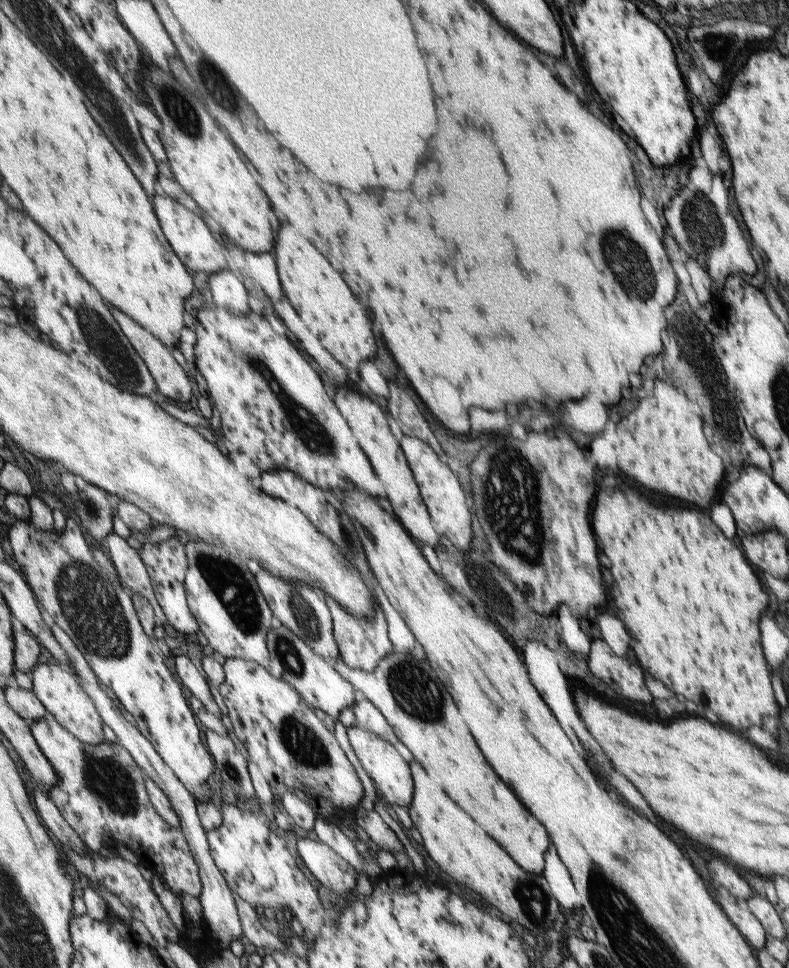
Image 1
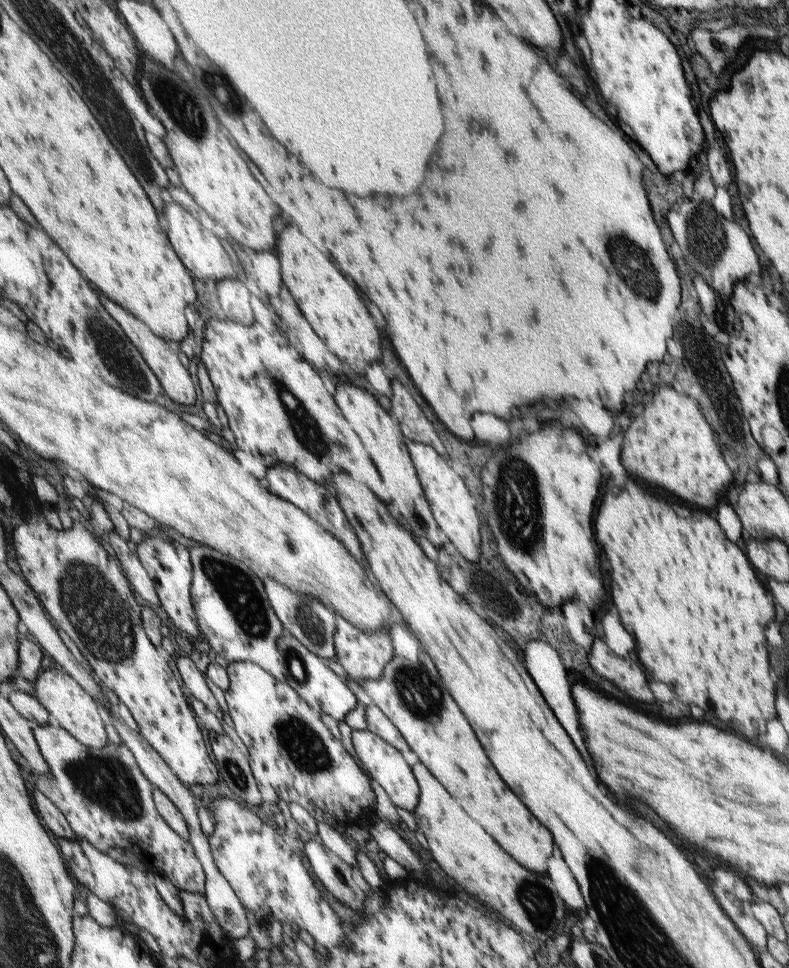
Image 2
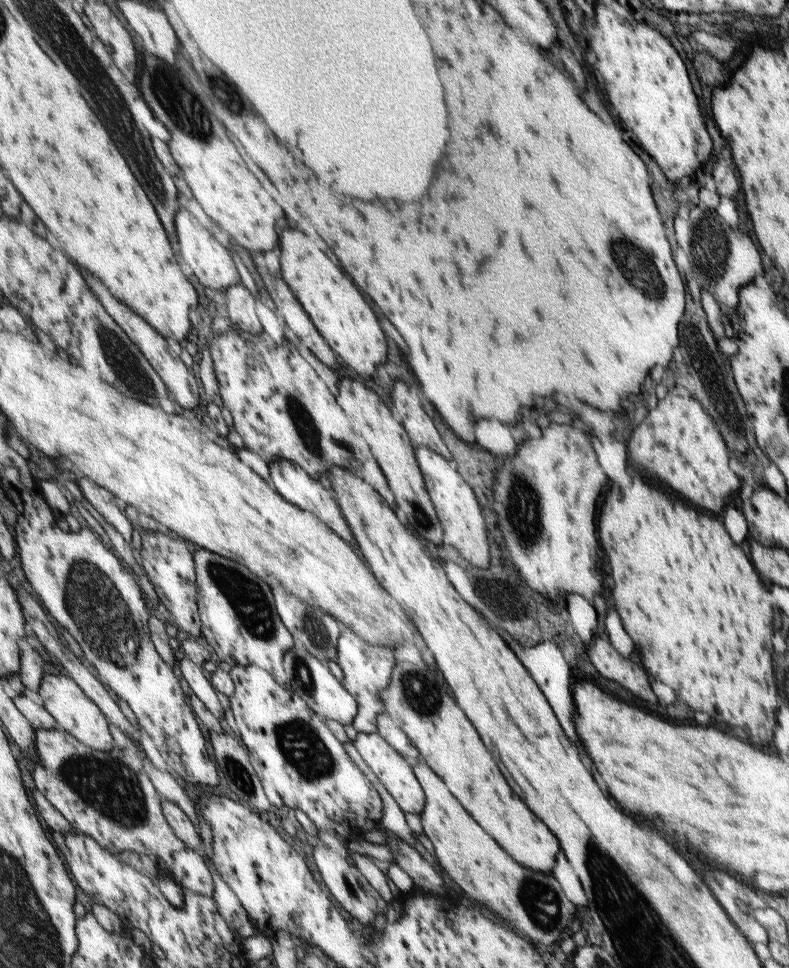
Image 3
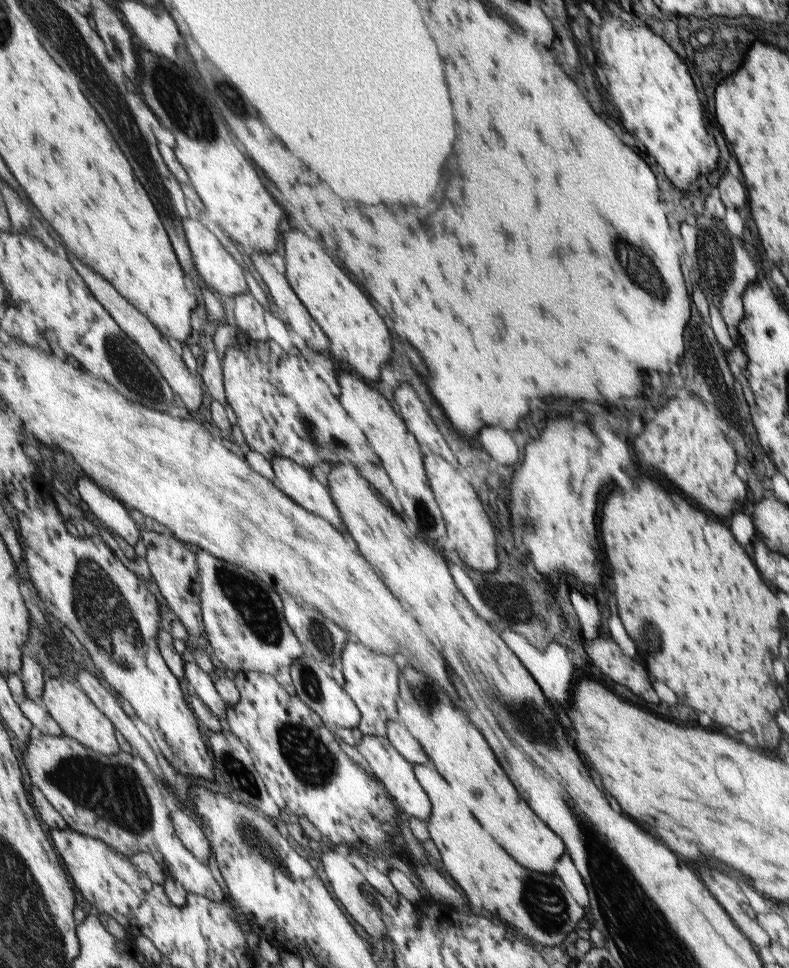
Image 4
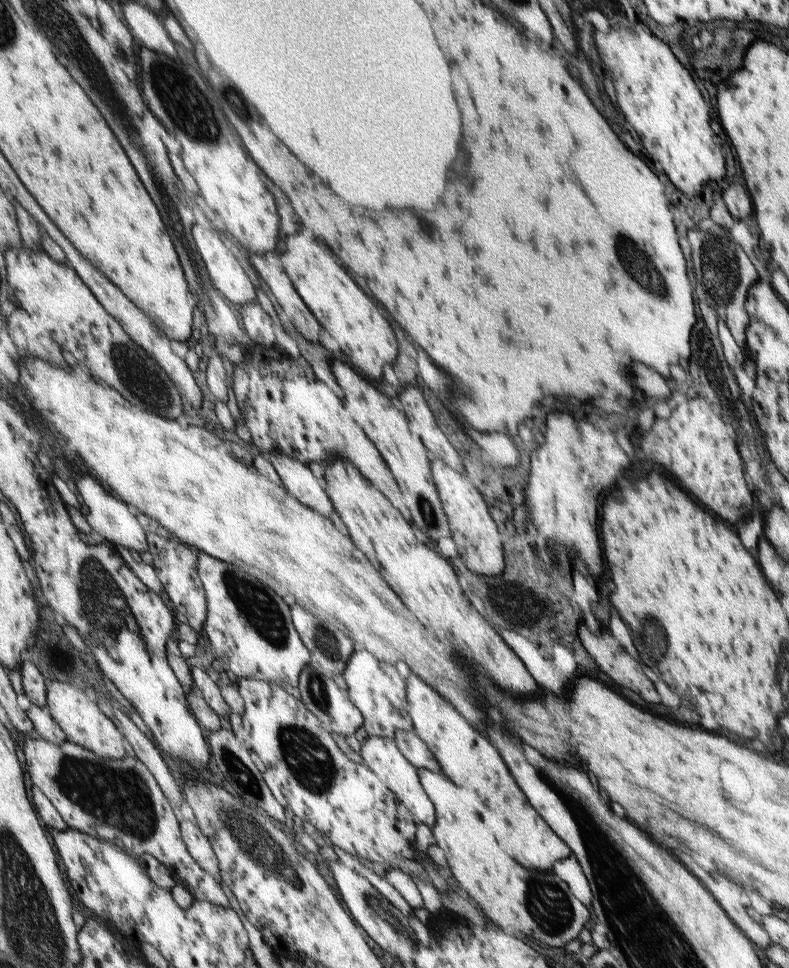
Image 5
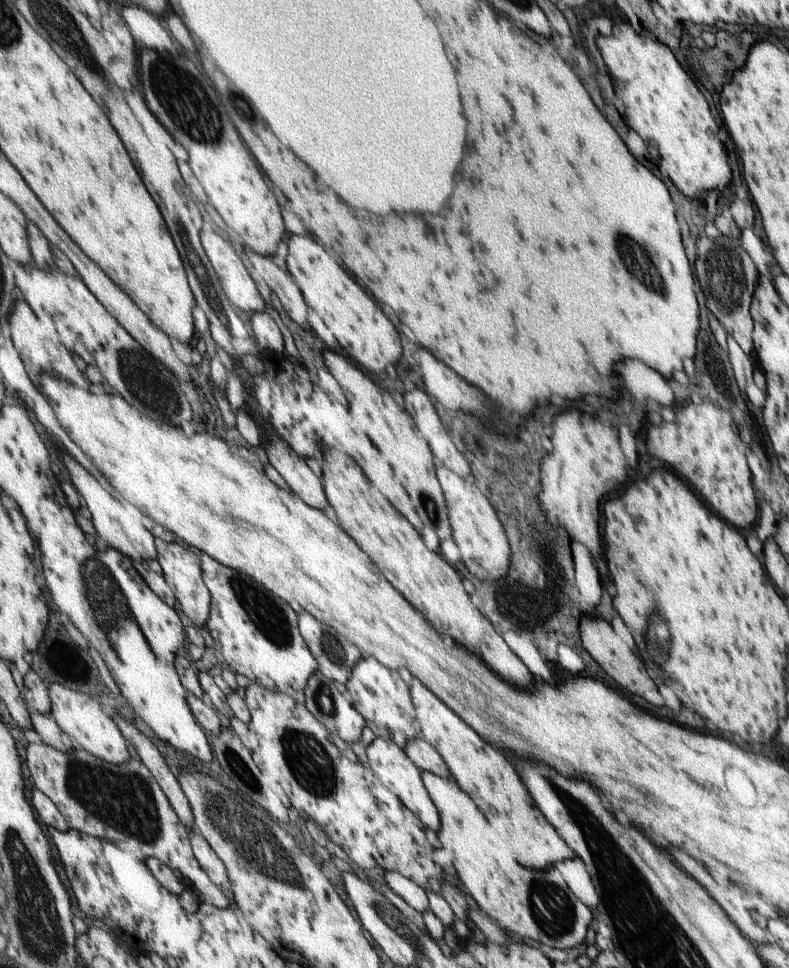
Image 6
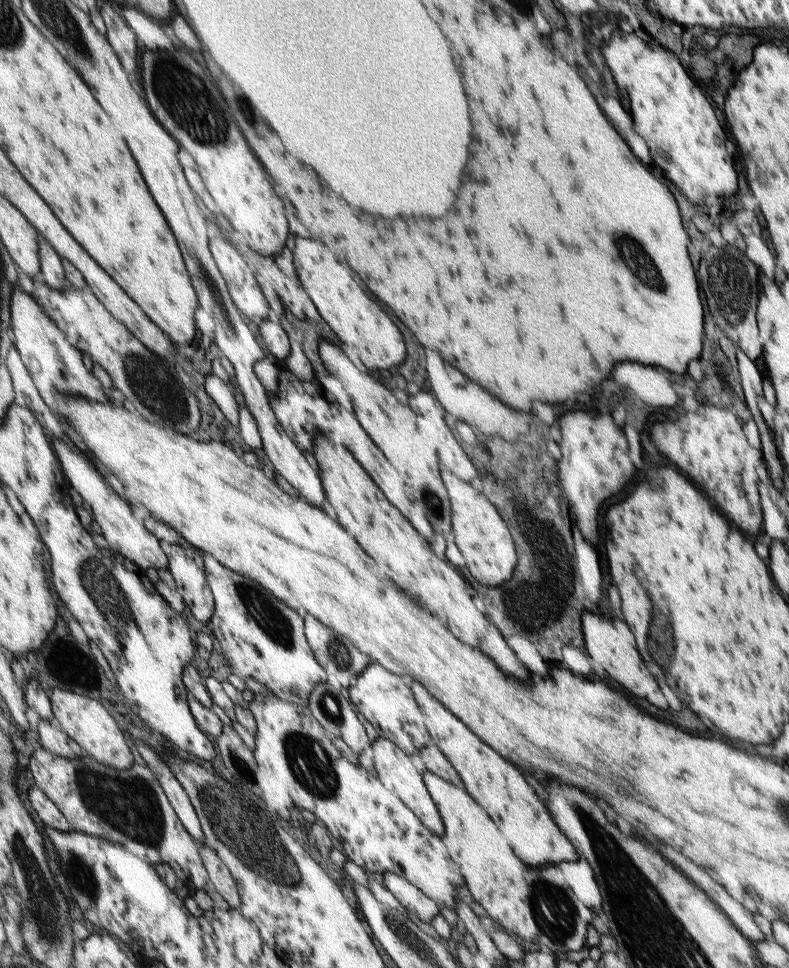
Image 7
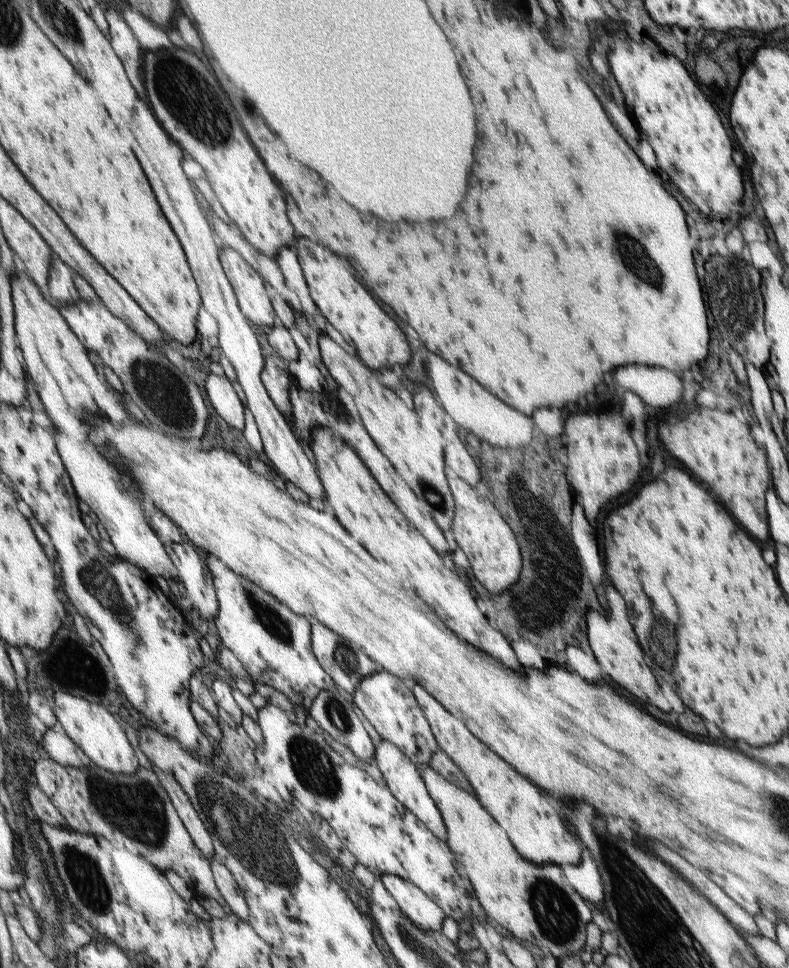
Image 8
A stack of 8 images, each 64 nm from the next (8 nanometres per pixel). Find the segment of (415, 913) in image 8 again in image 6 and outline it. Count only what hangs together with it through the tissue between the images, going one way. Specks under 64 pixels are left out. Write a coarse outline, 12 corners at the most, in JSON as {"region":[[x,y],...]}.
{"region":[[393,871],[383,880],[395,896],[420,914],[429,911],[417,884]]}

